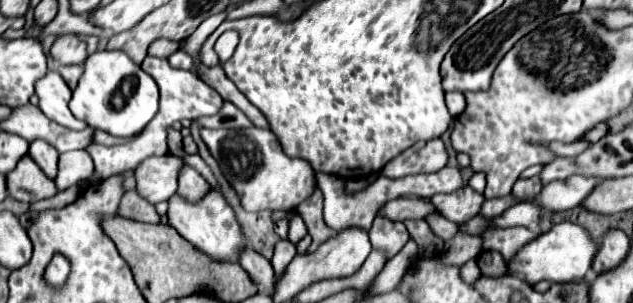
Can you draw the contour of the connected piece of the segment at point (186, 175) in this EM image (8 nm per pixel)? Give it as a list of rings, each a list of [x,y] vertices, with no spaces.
[[[191,166],[185,168],[185,172],[181,172],[181,184],[179,184],[177,194],[179,194],[183,200],[187,200],[187,202],[191,202],[191,204],[197,204],[199,200],[203,200],[203,198],[209,194],[209,190],[211,190],[211,186],[209,186],[209,184],[205,182],[205,178],[203,178],[197,170],[193,170]]]

